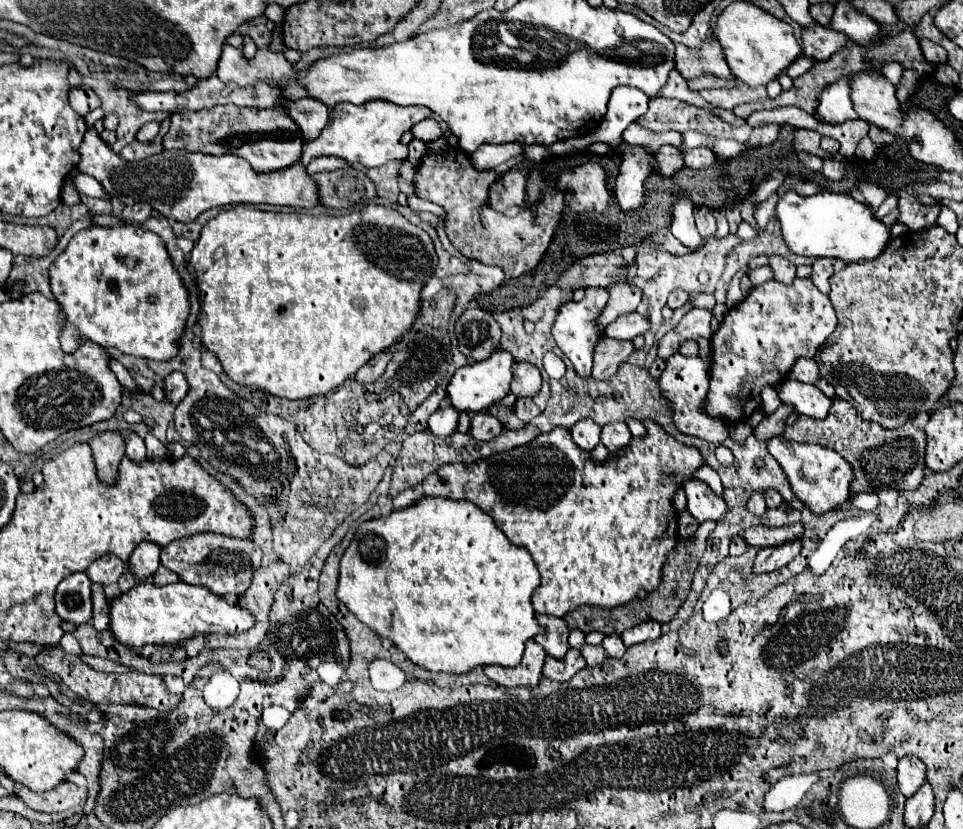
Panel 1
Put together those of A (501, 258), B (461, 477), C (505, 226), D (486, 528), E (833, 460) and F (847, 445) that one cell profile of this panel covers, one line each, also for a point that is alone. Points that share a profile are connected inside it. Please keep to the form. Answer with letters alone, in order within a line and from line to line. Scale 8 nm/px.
A C
B
D
E
F

